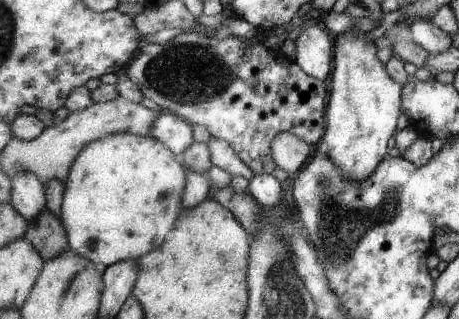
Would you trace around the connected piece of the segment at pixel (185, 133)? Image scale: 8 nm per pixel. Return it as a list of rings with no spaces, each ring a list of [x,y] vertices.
[[[164,111],[154,123],[149,136],[158,139],[179,157],[191,144],[194,144],[193,126],[177,114]]]

